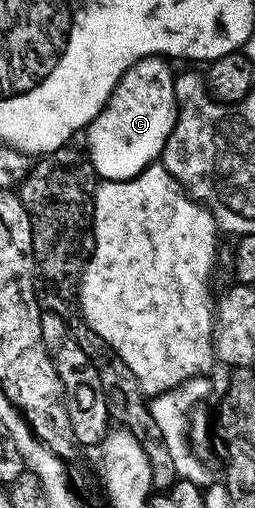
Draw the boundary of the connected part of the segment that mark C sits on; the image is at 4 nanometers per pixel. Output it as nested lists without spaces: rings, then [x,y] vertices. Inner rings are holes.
[[[149,55],[138,60],[131,69],[116,83],[116,88],[108,98],[108,104],[94,117],[94,121],[86,128],[88,147],[86,154],[92,161],[92,168],[96,170],[101,180],[133,179],[141,175],[152,163],[157,162],[164,154],[164,146],[172,131],[176,127],[178,114],[178,100],[176,98],[176,75],[172,71],[173,64],[167,58]]]

